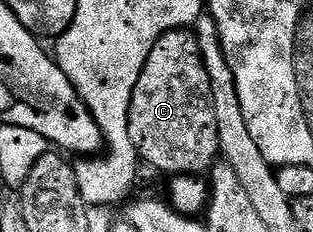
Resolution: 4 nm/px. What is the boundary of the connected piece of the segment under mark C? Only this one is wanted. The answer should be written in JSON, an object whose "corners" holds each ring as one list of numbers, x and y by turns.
{"corners":[[194,30,167,31,153,45,145,61,145,69,141,69,141,77,137,77,137,85,133,89,129,109,129,138,133,140,140,160,146,166,148,163,159,171,168,171,171,177,202,176,220,158,217,113,213,113,211,82]]}

